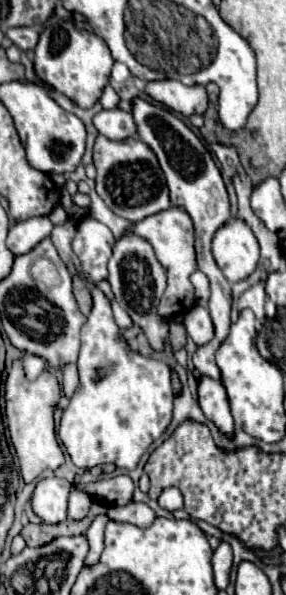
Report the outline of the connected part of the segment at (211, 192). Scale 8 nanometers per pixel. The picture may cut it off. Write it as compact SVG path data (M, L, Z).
M135 98L133 100L133 116L135 116L135 122L137 122L139 138L143 142L147 142L159 158L159 164L163 168L163 174L165 174L169 190L171 190L171 204L185 208L187 214L191 216L193 224L195 224L197 264L199 264L199 270L205 272L209 282L211 282L211 298L209 298L207 308L209 308L209 314L211 314L211 320L213 320L213 326L215 326L215 338L197 348L197 352L193 354L193 364L201 374L219 380L219 368L215 364L215 352L225 342L225 338L229 336L229 328L231 328L231 320L229 320L231 284L227 282L227 278L219 270L217 262L213 260L211 240L213 240L215 230L221 228L229 220L227 190L225 190L223 178L221 178L209 150L173 112L169 112L165 106L149 104L141 98Z

